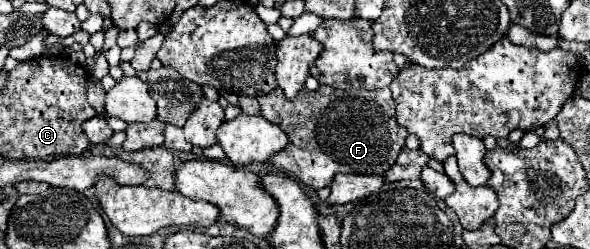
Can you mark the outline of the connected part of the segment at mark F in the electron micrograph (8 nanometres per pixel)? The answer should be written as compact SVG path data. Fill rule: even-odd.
M280 87L270 91L268 95L258 97L260 113L282 127L286 131L290 143L278 151L270 161L274 167L292 173L298 181L312 189L320 189L330 185L336 173L362 173L362 175L384 175L396 161L400 149L404 147L404 139L408 131L396 123L396 109L390 95L390 87L384 89L356 89L356 91L342 91L334 87L322 87L318 91L302 91L296 99L288 101Z

